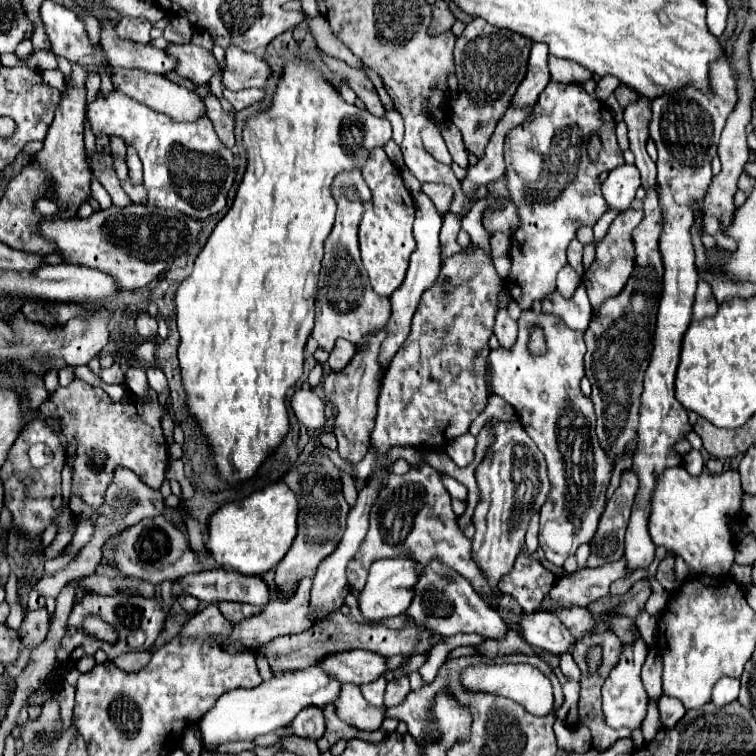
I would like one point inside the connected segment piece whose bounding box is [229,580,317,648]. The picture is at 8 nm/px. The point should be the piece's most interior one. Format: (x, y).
(295, 615)

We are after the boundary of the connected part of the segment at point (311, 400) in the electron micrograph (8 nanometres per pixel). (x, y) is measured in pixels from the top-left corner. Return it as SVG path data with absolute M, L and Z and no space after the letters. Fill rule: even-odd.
M311 388L297 390L291 396L291 408L297 420L307 428L321 428L325 424L325 404Z

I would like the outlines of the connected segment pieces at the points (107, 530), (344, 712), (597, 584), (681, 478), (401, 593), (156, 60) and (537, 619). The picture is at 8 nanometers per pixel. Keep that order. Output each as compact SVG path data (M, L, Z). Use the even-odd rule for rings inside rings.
M117 468L115 470L115 478L113 478L113 484L109 486L107 490L107 500L103 504L103 508L97 512L89 506L85 506L83 502L71 502L71 508L73 512L79 516L79 518L93 518L95 524L97 524L97 530L95 530L95 536L89 544L97 544L97 548L103 546L103 540L111 534L115 534L117 530L125 530L125 528L131 528L133 524L141 522L143 518L155 518L159 514L165 512L165 500L161 496L159 490L153 490L149 486L145 486L131 470L125 470L125 468Z
M353 684L341 686L341 696L337 696L333 706L337 708L337 716L341 716L343 722L353 724L359 730L377 730L385 718L385 706L377 708L365 702L359 686Z
M625 560L605 564L601 568L583 568L581 572L573 572L571 576L565 576L557 580L553 590L545 596L541 610L551 610L555 604L561 602L561 606L587 606L589 602L607 596L609 584L619 580L625 572Z
M683 466L667 468L657 482L653 492L651 516L649 516L649 534L657 546L665 546L667 550L681 556L695 572L711 574L711 576L725 576L733 566L735 554L735 540L731 534L733 520L741 518L741 504L743 504L743 488L737 470L727 470L721 474L701 472L699 476L691 476Z
M395 556L395 558L381 558L371 564L369 578L365 588L359 594L359 608L365 618L381 620L387 616L399 616L403 614L411 600L413 600L413 588L419 580L419 562L413 556Z
M101 18L101 48L107 56L107 62L113 68L139 68L147 72L165 74L175 68L173 58L163 50L157 50L149 44L133 44L131 40L121 40L115 32L115 24L107 18Z
M535 610L531 614L523 612L519 620L519 628L525 640L537 648L543 648L553 654L573 652L575 638L551 612L541 612L541 610Z

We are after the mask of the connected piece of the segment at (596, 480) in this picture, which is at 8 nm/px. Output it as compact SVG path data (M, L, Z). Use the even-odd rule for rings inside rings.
M523 310L517 322L517 342L511 348L491 350L491 354L487 356L487 380L493 388L493 394L501 396L515 408L525 432L531 436L531 440L547 460L547 472L553 490L549 494L549 500L541 508L541 534L549 524L569 524L567 530L571 532L571 540L567 542L565 550L563 546L553 546L553 540L543 540L541 548L551 564L563 566L567 556L575 554L581 544L587 544L597 530L597 520L605 508L605 490L611 478L613 462L601 450L595 436L593 402L579 390L579 380L585 376L585 334L571 330L559 316L545 312ZM533 324L545 330L545 356L531 356L527 350L527 330Z

